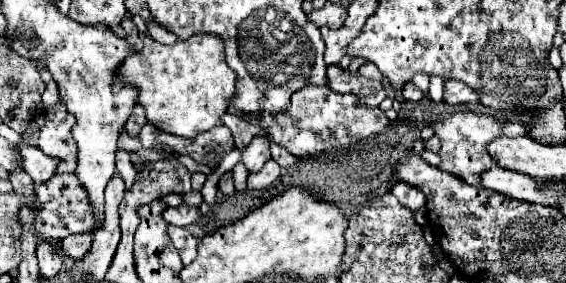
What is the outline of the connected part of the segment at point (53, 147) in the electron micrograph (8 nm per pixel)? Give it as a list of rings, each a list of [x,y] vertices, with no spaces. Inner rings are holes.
[[[60,103],[58,107],[46,109],[46,125],[42,127],[38,147],[46,155],[60,159],[56,175],[74,173],[74,153],[76,145],[70,137],[70,129],[74,125],[74,117],[66,113],[66,107]]]

